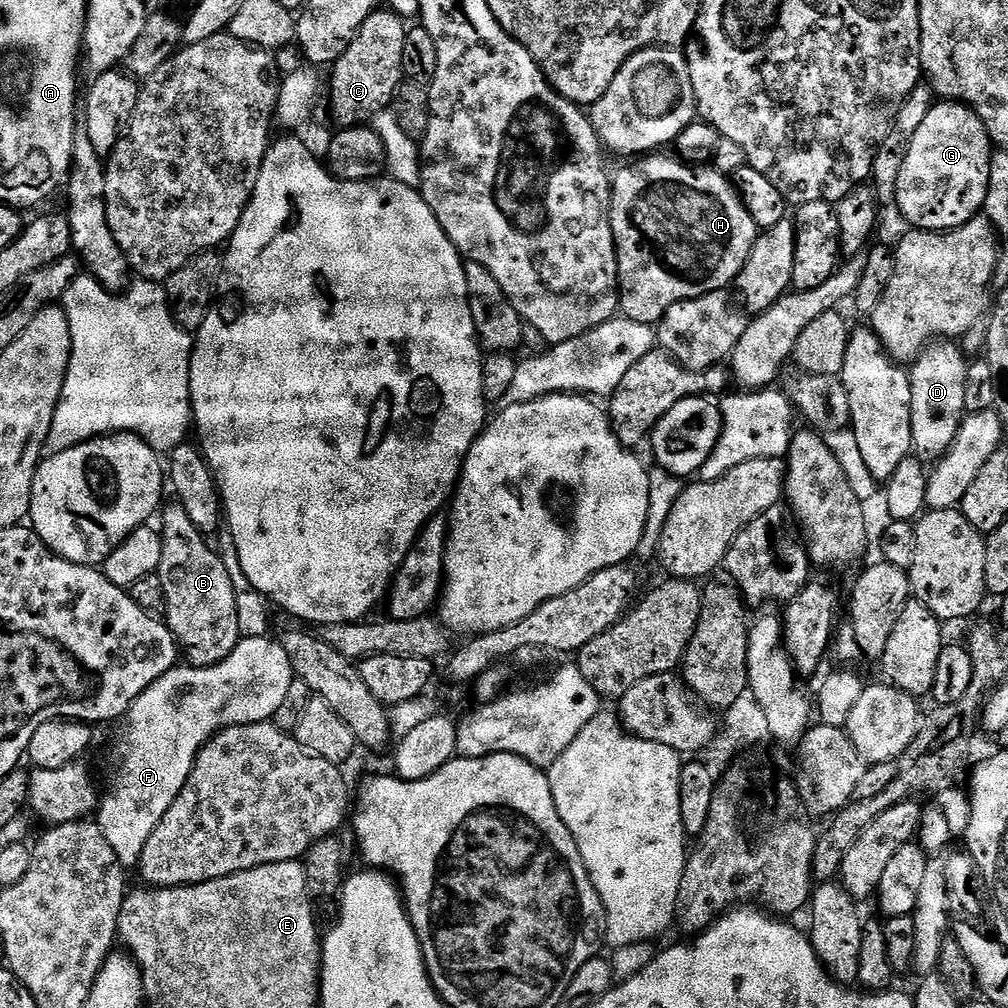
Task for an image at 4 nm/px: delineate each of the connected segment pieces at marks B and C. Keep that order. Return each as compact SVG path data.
M173 502L164 512L164 557L160 568L172 568L163 577L164 598L168 608L166 623L181 645L189 648L189 665L210 667L222 662L238 646L242 635L239 628L238 602L234 583L220 561L220 553L209 542L179 502Z
M377 10L361 26L346 54L331 65L332 120L337 129L361 127L385 111L391 100L393 103L397 99L406 80L404 43L407 37L408 28L401 17L391 10Z

